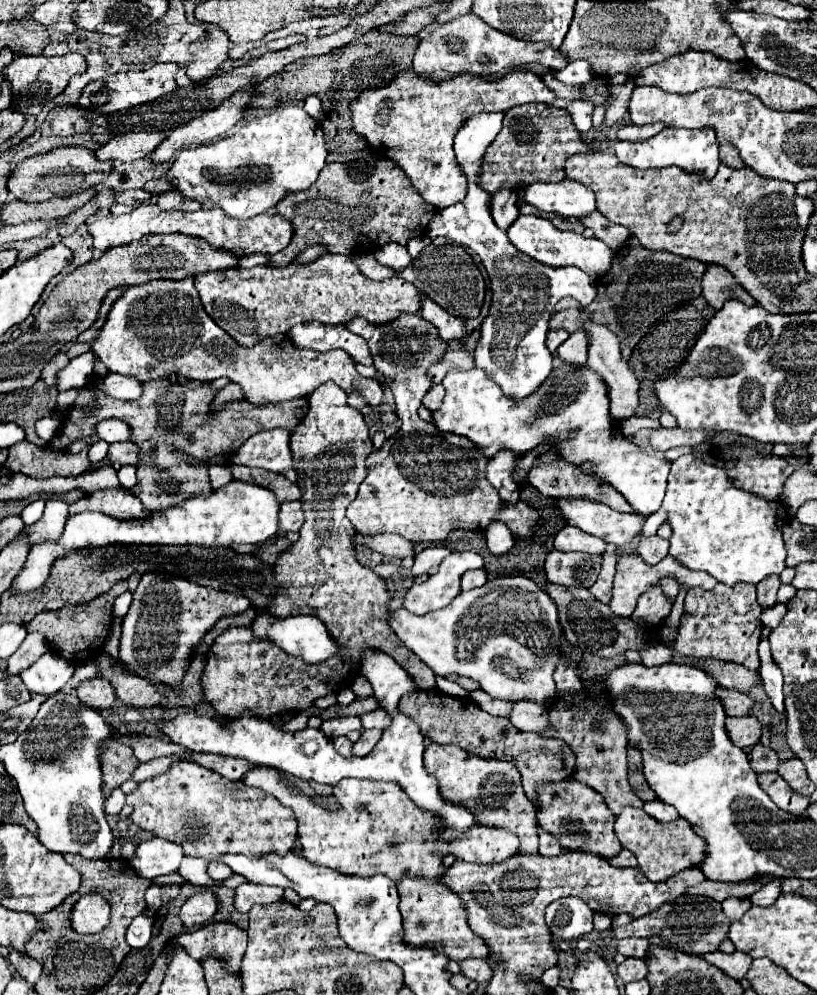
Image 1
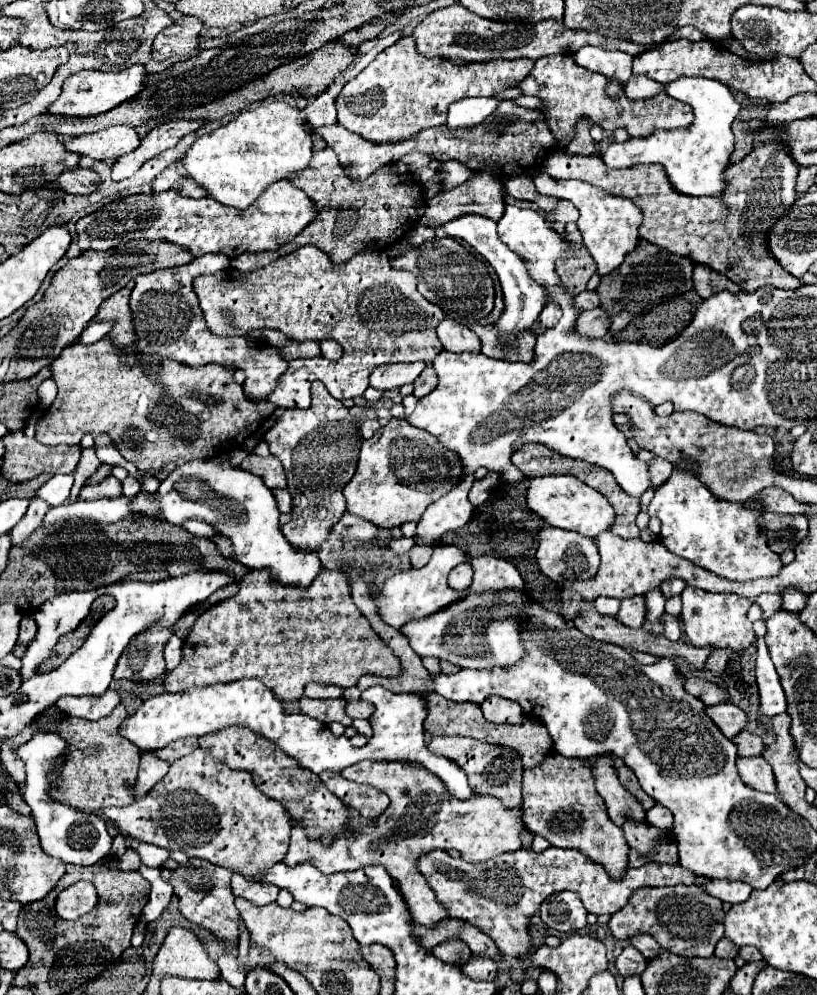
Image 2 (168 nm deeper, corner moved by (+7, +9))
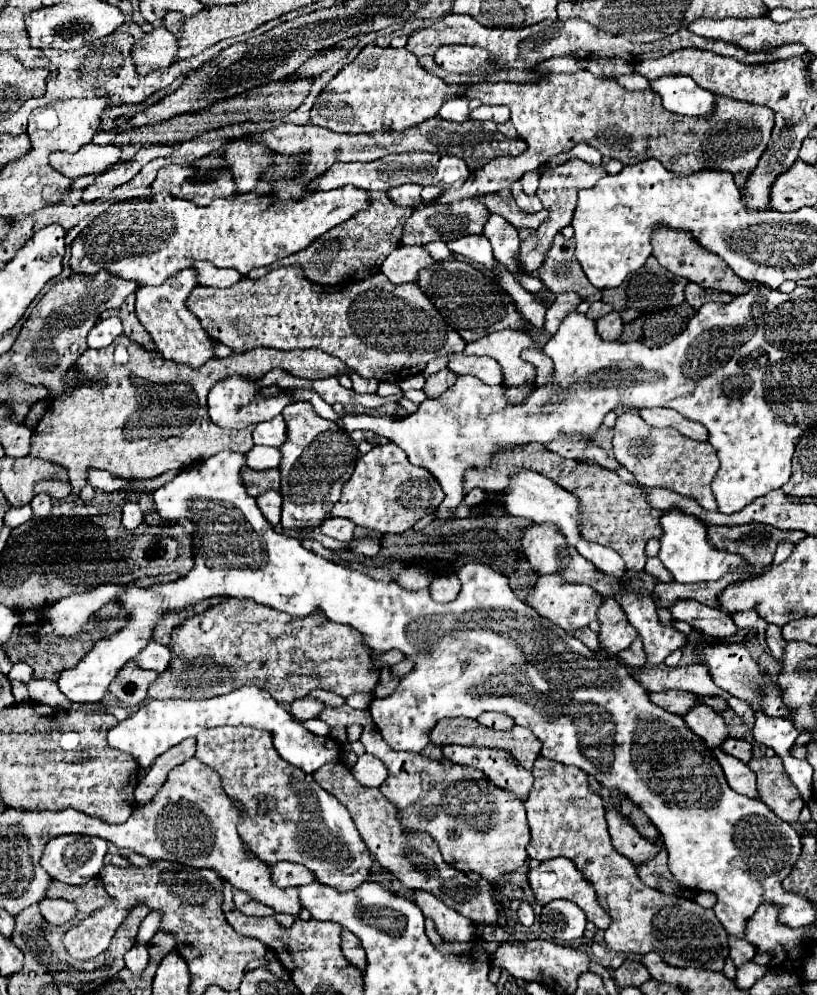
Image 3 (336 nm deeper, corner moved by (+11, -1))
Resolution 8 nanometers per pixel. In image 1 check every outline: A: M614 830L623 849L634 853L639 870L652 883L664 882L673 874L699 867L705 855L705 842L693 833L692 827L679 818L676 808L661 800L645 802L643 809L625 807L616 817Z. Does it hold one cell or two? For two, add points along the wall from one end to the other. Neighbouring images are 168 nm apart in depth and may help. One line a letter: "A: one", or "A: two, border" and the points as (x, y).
A: two, border (643, 809), (649, 816), (660, 822), (668, 822), (678, 818)

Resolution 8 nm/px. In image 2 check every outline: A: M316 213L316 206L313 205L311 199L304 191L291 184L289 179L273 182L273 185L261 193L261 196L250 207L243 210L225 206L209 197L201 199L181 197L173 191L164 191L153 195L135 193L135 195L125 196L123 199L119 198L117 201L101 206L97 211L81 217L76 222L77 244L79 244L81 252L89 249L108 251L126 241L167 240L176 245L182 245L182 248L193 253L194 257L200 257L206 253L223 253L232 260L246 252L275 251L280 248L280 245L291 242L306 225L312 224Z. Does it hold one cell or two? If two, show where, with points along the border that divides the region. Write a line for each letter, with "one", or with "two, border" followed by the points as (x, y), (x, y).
A: one

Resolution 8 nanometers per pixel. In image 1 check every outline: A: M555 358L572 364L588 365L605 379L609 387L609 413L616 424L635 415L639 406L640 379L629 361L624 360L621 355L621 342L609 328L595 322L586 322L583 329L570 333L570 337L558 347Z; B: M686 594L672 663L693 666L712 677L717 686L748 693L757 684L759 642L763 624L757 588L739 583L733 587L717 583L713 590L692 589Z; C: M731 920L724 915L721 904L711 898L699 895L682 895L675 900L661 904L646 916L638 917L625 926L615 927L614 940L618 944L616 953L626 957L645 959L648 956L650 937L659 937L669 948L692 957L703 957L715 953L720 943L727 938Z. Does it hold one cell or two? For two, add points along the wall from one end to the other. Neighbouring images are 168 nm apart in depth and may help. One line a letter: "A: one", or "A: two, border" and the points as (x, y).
A: two, border (583, 328), (590, 339), (587, 349), (587, 364)
B: two, border (673, 650), (693, 657), (712, 657), (724, 661), (735, 661), (756, 671)
C: two, border (648, 939), (646, 937), (630, 936), (615, 940)

